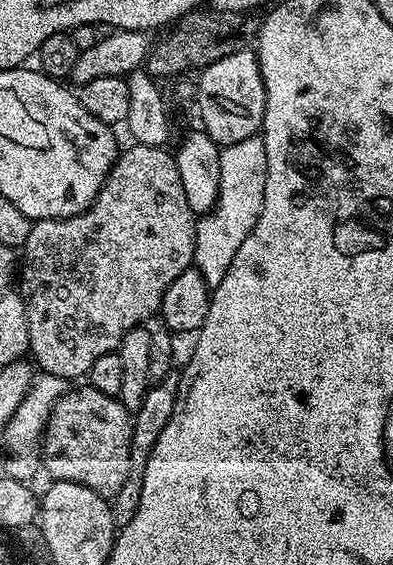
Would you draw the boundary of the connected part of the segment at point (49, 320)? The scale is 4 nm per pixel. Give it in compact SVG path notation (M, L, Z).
M132 143L131 148L124 147L120 151L115 164L109 170L107 181L101 186L94 204L73 218L64 220L36 220L32 223L29 238L21 249L21 276L23 272L23 288L21 295L27 302L27 325L29 326L29 356L42 371L57 374L57 378L65 378L75 382L78 376L86 377L90 373L93 362L101 358L101 354L118 349L119 343L129 330L148 323L147 319L158 313L161 302L165 298L165 290L173 283L173 278L187 268L192 267L195 259L195 225L197 213L189 210L189 202L185 198L185 190L181 187L181 174L177 174L177 162L174 155L166 147L145 146Z

